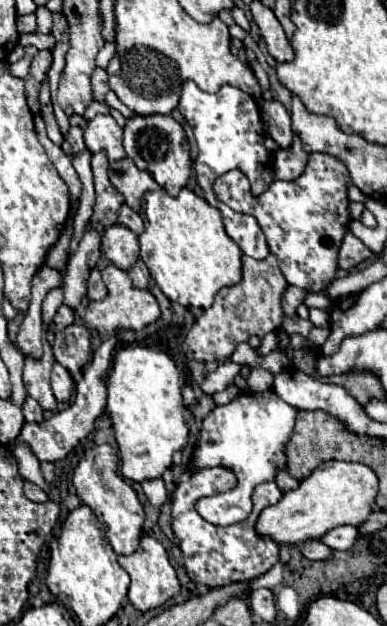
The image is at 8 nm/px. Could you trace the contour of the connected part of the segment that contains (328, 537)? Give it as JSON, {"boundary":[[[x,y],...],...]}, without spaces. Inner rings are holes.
{"boundary":[[[338,526],[338,528],[332,528],[330,532],[326,532],[318,540],[322,540],[332,550],[348,550],[358,540],[358,536],[360,534],[358,534],[356,526]]]}

